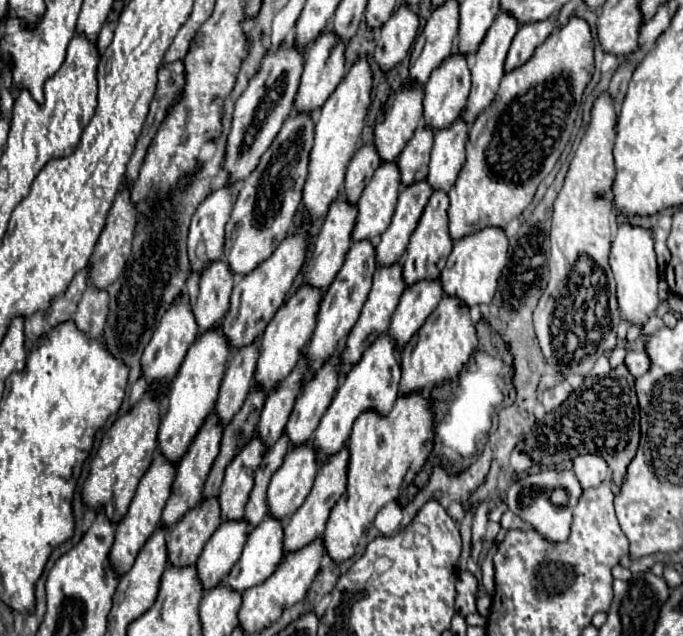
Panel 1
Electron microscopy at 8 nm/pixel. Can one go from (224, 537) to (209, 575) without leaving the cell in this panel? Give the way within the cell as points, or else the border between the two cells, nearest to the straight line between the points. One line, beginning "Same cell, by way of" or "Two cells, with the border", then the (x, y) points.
Same cell, by way of (214, 554)

